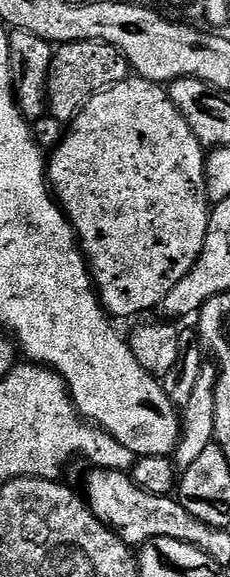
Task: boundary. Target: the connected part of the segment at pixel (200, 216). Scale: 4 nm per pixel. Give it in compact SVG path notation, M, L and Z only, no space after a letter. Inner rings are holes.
M131 78L119 84L113 84L110 88L105 88L99 96L94 96L82 107L70 127L72 127L70 133L66 132L57 147L53 149L54 157L52 155L49 157L48 180L55 193L63 192L66 195L67 205L65 204L65 207L68 209L69 219L80 237L81 247L90 257L96 284L100 289L100 299L107 311L116 318L119 318L118 316L134 316L137 312L148 311L149 308L157 309L164 297L172 290L172 286L176 286L193 270L194 263L198 261L198 255L206 244L212 204L208 199L206 187L207 153L204 151L204 145L195 134L193 126L186 121L181 110L171 100L169 91L161 83L141 78Z

